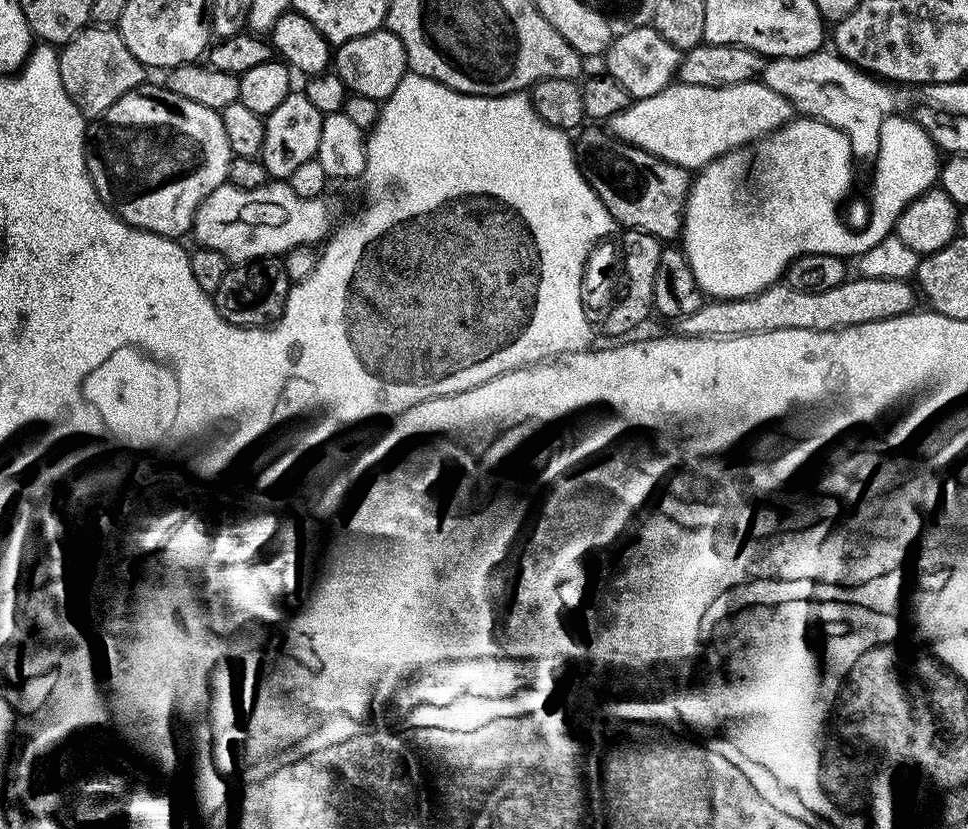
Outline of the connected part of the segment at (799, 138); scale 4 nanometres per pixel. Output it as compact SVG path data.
M894 114L882 122L880 155L876 177L872 180L872 198L868 221L864 228L851 229L842 219L842 205L852 188L854 159L851 142L834 126L821 120L793 118L777 132L762 137L754 144L736 148L725 156L711 160L695 173L684 204L682 247L690 270L705 297L714 300L737 300L758 294L777 283L799 256L834 254L859 258L878 242L893 235L902 210L911 200L921 196L937 183L942 156L936 143L922 130L915 119Z

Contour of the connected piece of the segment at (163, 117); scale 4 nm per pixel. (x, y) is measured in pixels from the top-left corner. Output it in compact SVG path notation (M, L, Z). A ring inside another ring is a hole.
M141 86L126 93L110 110L87 125L84 137L84 157L94 190L106 207L112 209L127 224L159 236L184 238L192 230L192 220L198 206L211 192L228 179L233 155L219 112L202 106L190 98L174 94L167 86Z

